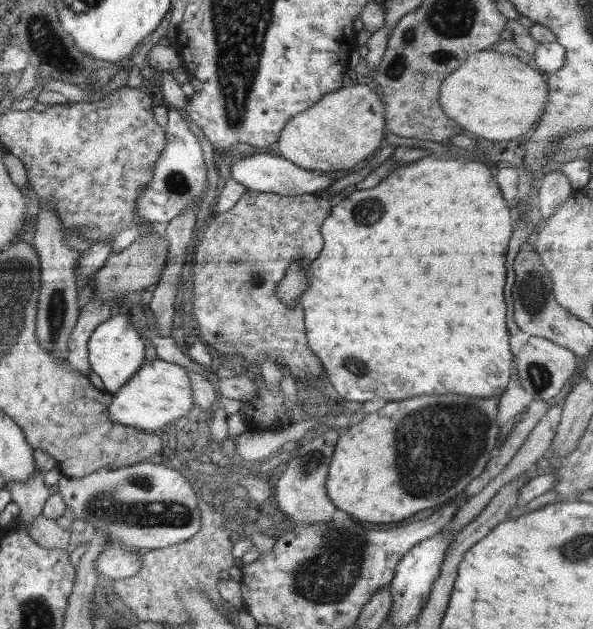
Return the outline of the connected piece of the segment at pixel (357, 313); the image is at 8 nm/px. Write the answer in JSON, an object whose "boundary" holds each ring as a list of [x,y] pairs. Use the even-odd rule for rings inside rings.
{"boundary":[[[429,155],[398,167],[397,171],[391,173],[391,177],[387,175],[385,181],[381,180],[377,187],[355,190],[344,200],[338,199],[333,202],[331,212],[320,229],[323,249],[317,259],[305,266],[308,288],[300,297],[300,304],[304,309],[307,343],[313,353],[321,359],[335,391],[348,404],[361,404],[375,397],[392,402],[407,399],[413,395],[429,395],[429,393],[461,393],[461,395],[487,398],[500,396],[505,391],[511,377],[513,352],[509,351],[509,331],[505,325],[507,315],[505,315],[503,285],[505,285],[505,269],[507,269],[505,255],[507,255],[509,239],[513,235],[511,231],[513,220],[509,209],[505,207],[504,197],[493,175],[490,163],[477,163],[473,159],[470,161],[433,159]]]}

